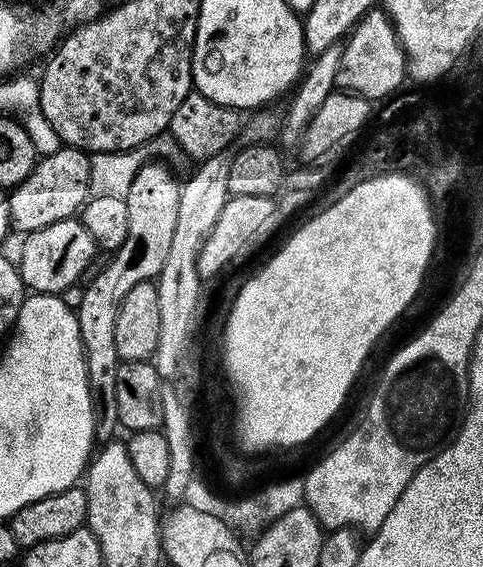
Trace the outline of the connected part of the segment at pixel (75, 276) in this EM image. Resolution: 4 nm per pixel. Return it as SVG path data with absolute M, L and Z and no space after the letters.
M74 217L33 231L22 241L23 247L19 250L19 258L17 257L19 275L23 277L24 287L37 294L62 295L64 290L80 281L79 277L86 272L87 265L97 255L93 236L89 236L89 232L85 232L83 225Z

